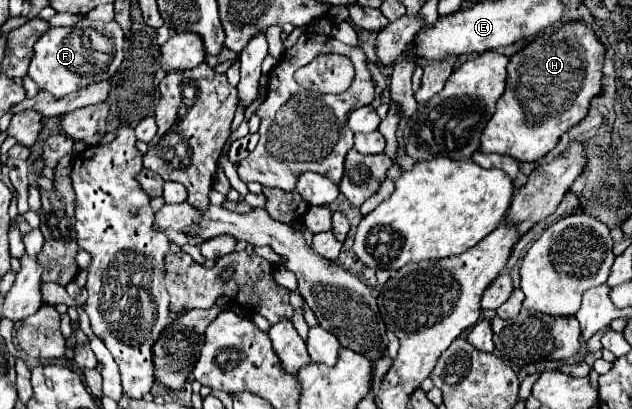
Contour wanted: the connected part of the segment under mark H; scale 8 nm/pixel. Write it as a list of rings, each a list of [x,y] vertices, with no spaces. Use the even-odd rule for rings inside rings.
[[[569,21],[537,35],[509,59],[507,87],[481,135],[481,151],[509,155],[517,161],[537,161],[547,155],[559,137],[587,115],[591,99],[601,93],[603,57],[605,47],[593,27],[583,21]]]

